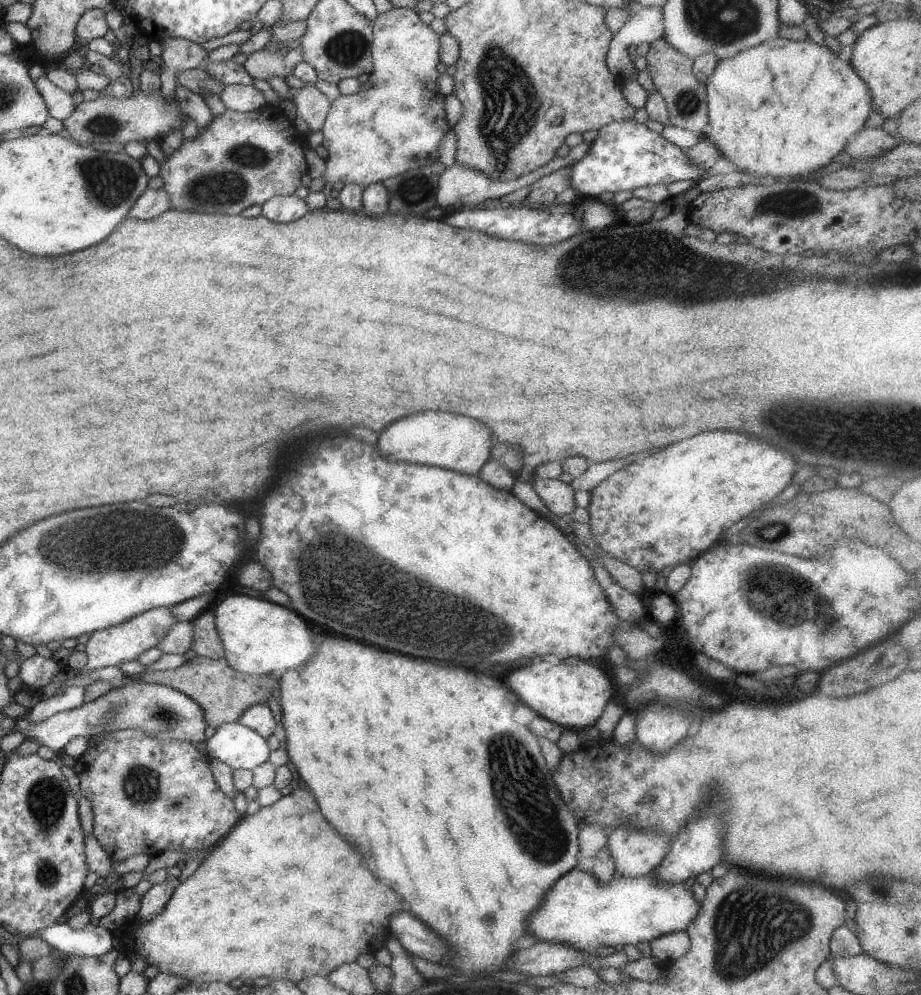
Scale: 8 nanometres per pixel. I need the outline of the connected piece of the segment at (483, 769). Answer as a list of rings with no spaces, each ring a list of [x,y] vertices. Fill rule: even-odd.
[[[340,636],[320,638],[318,652],[312,656],[312,660],[304,663],[304,670],[298,674],[292,674],[292,670],[286,672],[280,675],[277,695],[282,711],[282,725],[286,731],[287,753],[302,780],[314,792],[326,820],[332,826],[336,826],[352,846],[356,846],[360,856],[364,856],[368,870],[378,880],[388,880],[390,888],[396,894],[400,894],[400,898],[408,904],[410,912],[416,918],[420,918],[442,940],[446,940],[450,948],[450,964],[456,972],[460,972],[458,976],[462,979],[470,978],[472,974],[491,976],[505,970],[502,964],[514,954],[515,950],[532,942],[527,939],[529,935],[526,920],[530,918],[532,912],[536,912],[536,908],[540,908],[549,888],[552,888],[561,876],[579,866],[577,854],[580,829],[575,815],[570,812],[568,804],[556,786],[553,771],[546,766],[538,742],[539,737],[528,726],[514,722],[512,718],[514,704],[506,702],[504,698],[504,692],[508,692],[509,689],[504,686],[488,688],[472,672],[456,666],[440,666],[430,660],[384,652],[374,646],[352,642]],[[450,810],[458,814],[452,820],[448,818]]]

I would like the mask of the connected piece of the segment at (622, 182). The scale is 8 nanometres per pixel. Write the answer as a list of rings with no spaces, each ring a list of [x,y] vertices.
[[[630,119],[611,122],[600,128],[598,138],[584,158],[572,165],[570,187],[574,188],[579,199],[598,199],[602,192],[633,191],[648,185],[668,185],[676,180],[698,182],[703,177],[707,177],[706,173],[688,160],[685,150],[670,144],[645,124]]]

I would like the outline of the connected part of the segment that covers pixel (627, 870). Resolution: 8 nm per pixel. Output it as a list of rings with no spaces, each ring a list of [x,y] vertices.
[[[613,826],[607,831],[607,842],[618,875],[628,878],[646,876],[668,854],[670,838],[662,832]]]

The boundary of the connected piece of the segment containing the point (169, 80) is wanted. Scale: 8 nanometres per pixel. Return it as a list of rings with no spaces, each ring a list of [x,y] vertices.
[[[166,36],[159,41],[162,46],[162,62],[164,62],[161,66],[162,74],[160,74],[161,91],[166,100],[172,100],[177,88],[178,74],[202,65],[209,52],[199,44],[183,38]]]

